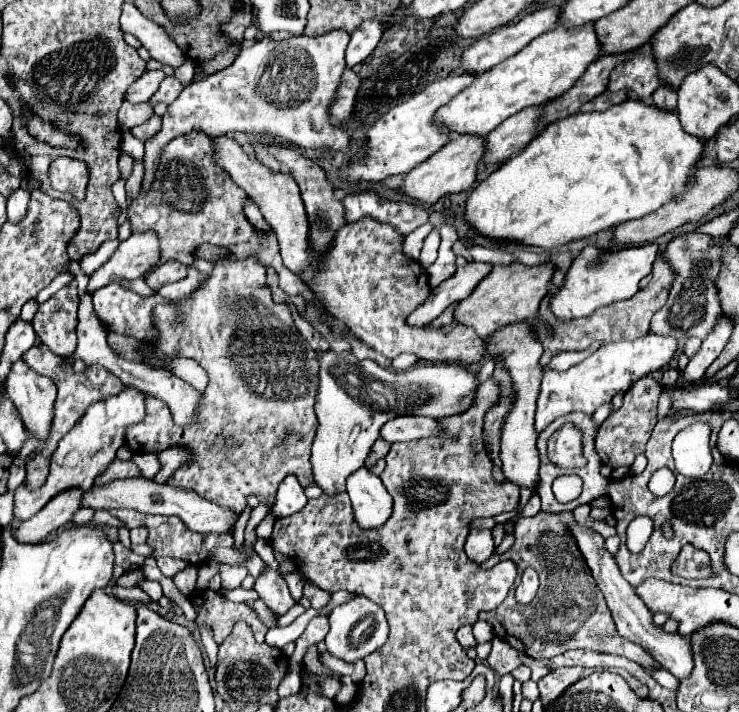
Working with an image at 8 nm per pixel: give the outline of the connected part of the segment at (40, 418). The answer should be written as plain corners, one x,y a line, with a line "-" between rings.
19,359
11,365
7,393
17,405
27,431
45,439
53,421
53,397
57,393
57,389
53,389
53,381
33,373
23,359

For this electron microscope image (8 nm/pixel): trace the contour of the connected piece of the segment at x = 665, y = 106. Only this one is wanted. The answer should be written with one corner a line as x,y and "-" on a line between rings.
657,89
653,93
653,105
663,111
675,111
677,93
673,93
673,89

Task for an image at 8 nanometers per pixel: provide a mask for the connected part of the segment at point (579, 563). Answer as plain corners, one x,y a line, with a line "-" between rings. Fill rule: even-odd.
539,511
533,517
519,517
515,523
515,543
505,553
493,553
483,567
493,567
503,559
511,559
517,569
527,565
539,573
539,593
527,605
521,605
513,599
503,601
497,609
479,613
481,621
487,621
493,627
493,633
509,643
513,649
533,657
533,659
551,659
569,649
589,649
597,653
613,653
627,657
643,667
659,667
653,663
641,647
633,645
621,637
613,625
609,607
603,599
601,589
597,589
595,579
581,555
571,527
575,525
573,513
547,513

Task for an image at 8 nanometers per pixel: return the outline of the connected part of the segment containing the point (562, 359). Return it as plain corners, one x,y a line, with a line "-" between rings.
594,342
589,348
581,352
561,352
548,365
543,367
543,372
551,369
566,371
571,366
585,360
590,353
595,352
600,346
602,346
602,343

